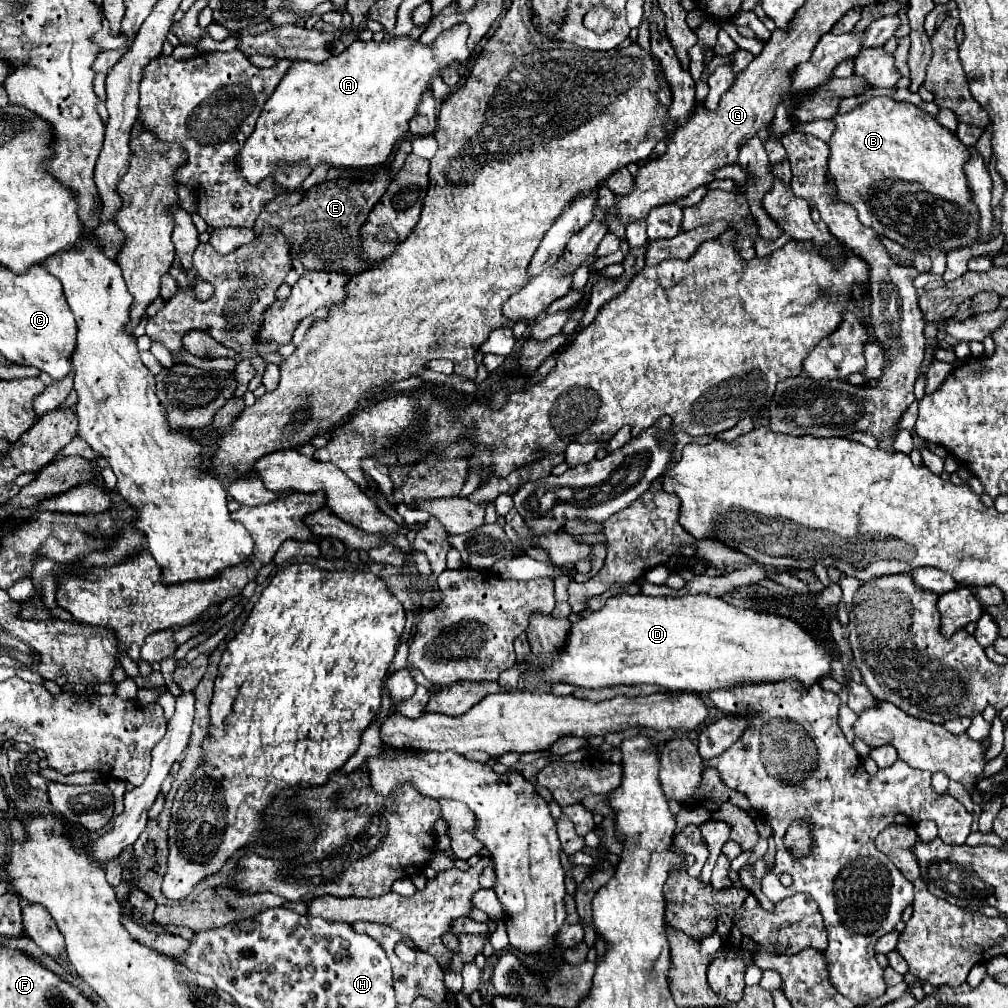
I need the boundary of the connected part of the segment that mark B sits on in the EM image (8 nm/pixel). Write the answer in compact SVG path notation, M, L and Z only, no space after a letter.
M871 98L863 104L859 104L857 108L853 108L851 112L847 114L837 114L833 116L833 124L835 124L835 132L829 140L829 166L827 166L827 182L829 184L835 184L837 192L833 196L835 202L845 202L849 206L853 206L859 214L859 220L861 224L865 226L871 226L877 234L881 236L887 236L895 242L899 242L901 246L909 248L909 250L917 250L917 252L929 252L933 248L937 250L943 250L943 252L949 252L949 250L955 250L955 248L961 248L961 246L969 246L975 242L977 238L977 210L973 210L973 202L969 198L969 188L967 188L967 180L965 180L965 174L963 174L963 164L969 160L969 152L967 152L967 146L959 142L959 138L949 132L947 128L943 128L941 124L937 124L937 120L919 110L917 106L909 104L909 102L897 102L893 98Z

